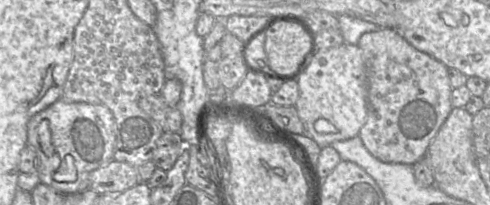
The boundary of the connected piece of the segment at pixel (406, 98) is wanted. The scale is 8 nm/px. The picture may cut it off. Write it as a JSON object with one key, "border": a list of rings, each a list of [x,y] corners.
{"border":[[[379,28],[363,33],[358,46],[362,50],[367,75],[367,118],[359,131],[367,150],[385,163],[413,165],[423,159],[439,129],[453,109],[453,87],[448,67],[413,47],[396,29]]]}

